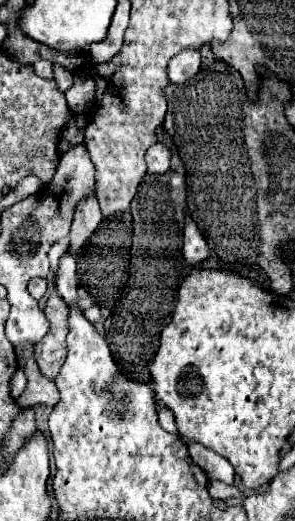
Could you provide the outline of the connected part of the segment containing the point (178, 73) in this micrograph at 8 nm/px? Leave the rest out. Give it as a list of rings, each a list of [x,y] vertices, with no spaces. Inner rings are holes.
[[[185,48],[169,62],[169,78],[173,84],[181,84],[197,74],[201,66],[201,54],[195,48]]]

